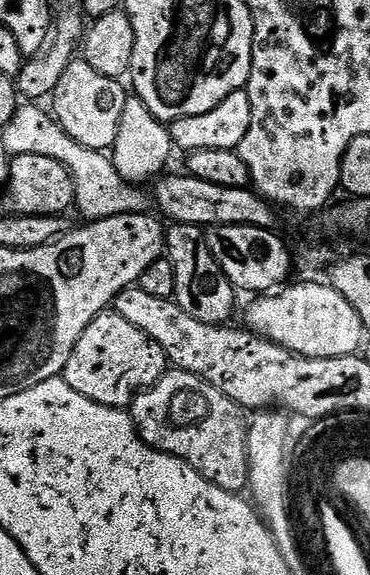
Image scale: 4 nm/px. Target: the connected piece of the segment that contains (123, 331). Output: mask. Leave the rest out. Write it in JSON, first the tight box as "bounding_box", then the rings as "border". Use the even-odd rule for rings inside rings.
{"bounding_box":[61,310,168,409],"border":[[[104,310],[97,313],[93,322],[89,322],[77,346],[73,346],[73,354],[69,354],[69,362],[64,366],[61,375],[70,388],[77,390],[77,394],[85,394],[85,398],[101,406],[126,409],[140,392],[144,392],[146,388],[152,388],[162,378],[163,373],[168,371],[168,368],[167,356],[161,350],[161,346],[157,346],[157,342],[141,334],[137,326],[125,322],[121,314],[117,314],[114,310]]]}

